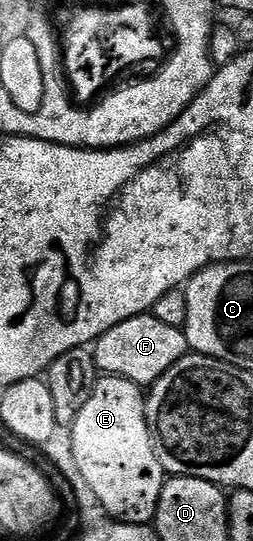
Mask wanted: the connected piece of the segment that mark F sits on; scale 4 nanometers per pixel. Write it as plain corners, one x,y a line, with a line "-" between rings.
153,314
134,316
101,334
94,341
95,364
100,373
120,376
140,386
156,384
182,356
188,355
186,331
182,328
165,326

